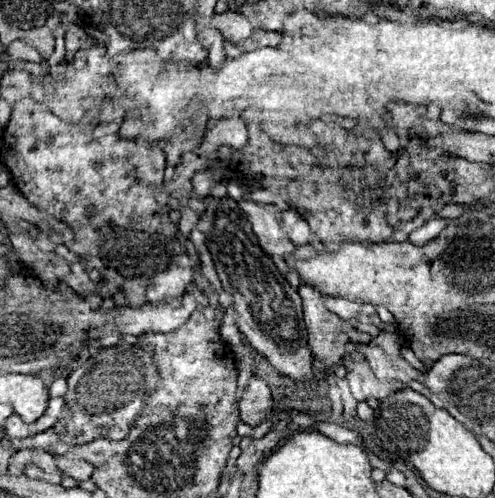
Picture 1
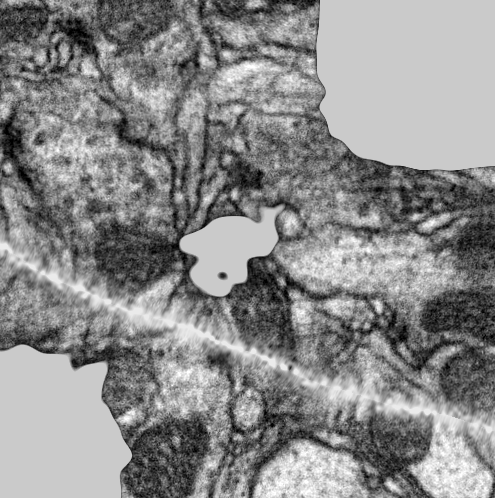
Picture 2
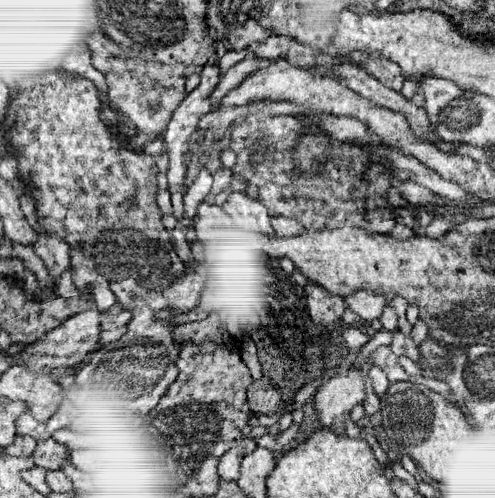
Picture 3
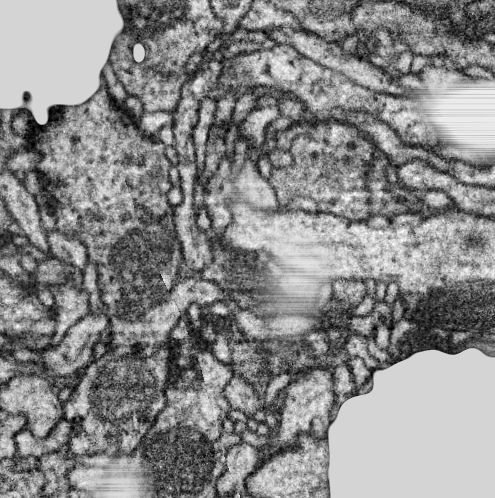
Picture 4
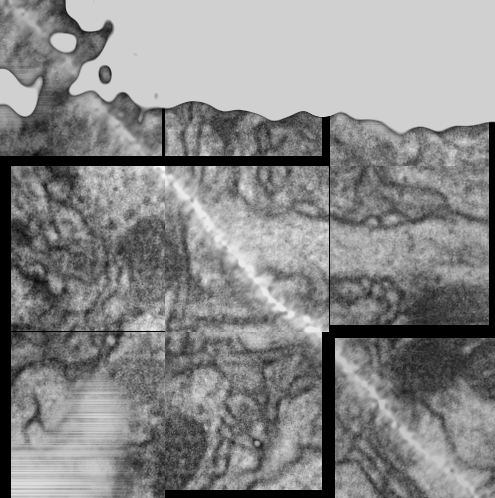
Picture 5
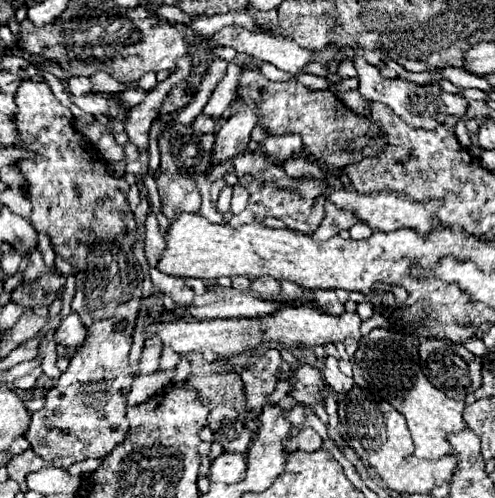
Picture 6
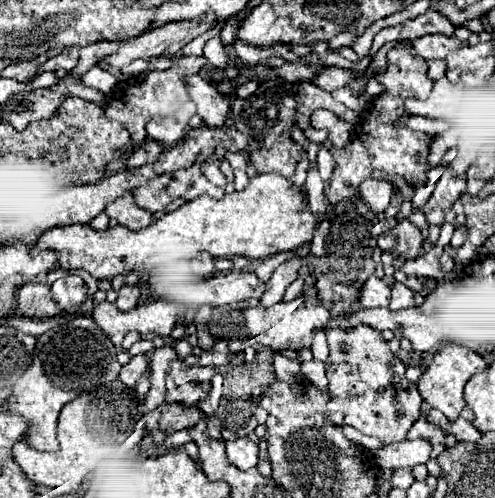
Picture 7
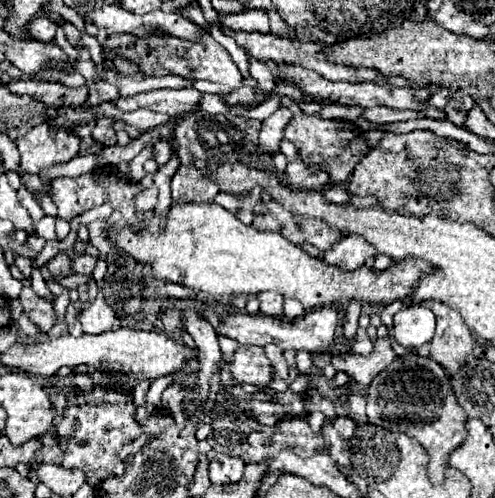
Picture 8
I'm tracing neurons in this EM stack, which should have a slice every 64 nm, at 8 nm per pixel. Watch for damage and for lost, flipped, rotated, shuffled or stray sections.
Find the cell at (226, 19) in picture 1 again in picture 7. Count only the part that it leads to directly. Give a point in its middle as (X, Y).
(159, 43)

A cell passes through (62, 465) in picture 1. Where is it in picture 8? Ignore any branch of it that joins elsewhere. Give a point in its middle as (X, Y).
(64, 482)

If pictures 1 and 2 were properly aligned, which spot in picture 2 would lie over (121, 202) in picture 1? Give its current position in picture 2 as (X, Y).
(128, 205)

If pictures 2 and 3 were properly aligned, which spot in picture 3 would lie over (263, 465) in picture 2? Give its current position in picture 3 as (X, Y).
(282, 452)

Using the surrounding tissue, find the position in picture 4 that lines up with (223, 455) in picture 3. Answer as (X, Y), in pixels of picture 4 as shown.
(217, 481)

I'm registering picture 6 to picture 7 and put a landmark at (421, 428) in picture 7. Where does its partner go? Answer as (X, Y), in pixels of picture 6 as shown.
(33, 455)

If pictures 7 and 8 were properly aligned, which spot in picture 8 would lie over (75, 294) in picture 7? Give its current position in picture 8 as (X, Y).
(407, 328)

